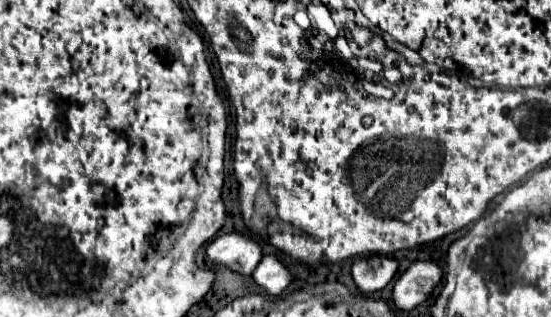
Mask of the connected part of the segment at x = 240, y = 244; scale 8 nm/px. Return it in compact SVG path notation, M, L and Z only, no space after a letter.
M225 233L207 245L207 257L237 273L251 275L263 257L259 243L241 233Z

